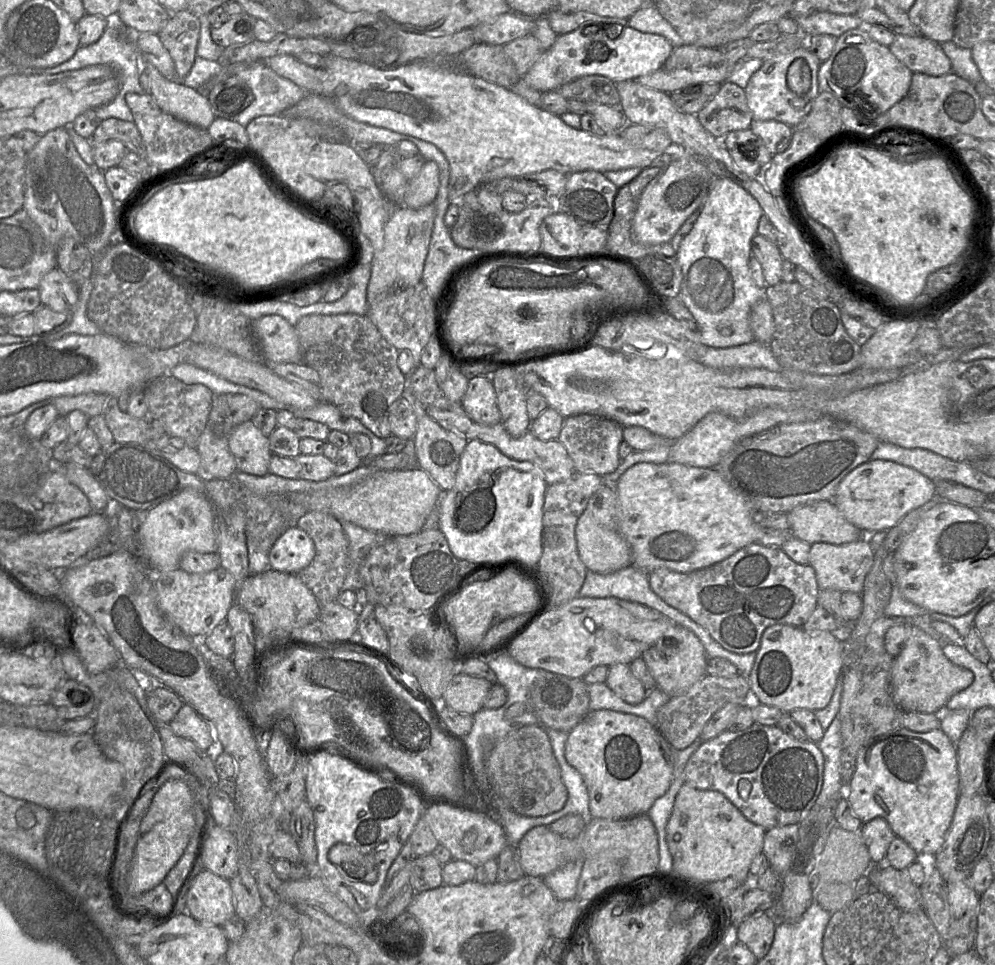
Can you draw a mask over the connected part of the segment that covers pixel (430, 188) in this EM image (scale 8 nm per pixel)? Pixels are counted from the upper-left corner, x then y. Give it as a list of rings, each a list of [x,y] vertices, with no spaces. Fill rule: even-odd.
[[[426,161],[420,172],[409,180],[404,192],[403,205],[419,209],[434,203],[440,187],[439,167],[434,161]]]

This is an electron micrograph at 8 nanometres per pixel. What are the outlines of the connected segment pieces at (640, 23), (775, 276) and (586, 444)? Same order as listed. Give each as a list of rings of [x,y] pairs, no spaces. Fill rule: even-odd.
[[[643,5],[630,18],[628,26],[640,32],[664,36],[675,47],[683,45],[683,41],[674,27],[652,5]]]
[[[756,233],[751,240],[751,255],[761,265],[766,286],[782,281],[783,257],[775,243]]]
[[[578,414],[565,418],[558,441],[564,445],[576,472],[603,476],[614,472],[620,464],[619,446],[623,441],[623,428],[607,417]]]

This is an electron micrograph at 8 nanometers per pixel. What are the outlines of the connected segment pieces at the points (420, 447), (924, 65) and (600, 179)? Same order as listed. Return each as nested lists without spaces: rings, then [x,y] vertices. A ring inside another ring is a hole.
[[[407,376],[402,397],[407,400],[416,415],[416,433],[413,441],[417,466],[423,469],[443,491],[452,489],[455,484],[460,457],[468,440],[455,431],[444,429],[427,414],[427,406],[424,406],[408,388]]]
[[[897,34],[889,49],[912,72],[942,76],[952,72],[952,64],[940,44],[923,35]]]
[[[582,171],[568,175],[565,190],[556,200],[556,208],[571,216],[581,228],[607,231],[614,216],[614,200],[618,187],[597,171]]]

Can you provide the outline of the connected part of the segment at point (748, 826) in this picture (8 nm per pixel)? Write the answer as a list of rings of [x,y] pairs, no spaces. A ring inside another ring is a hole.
[[[684,784],[676,795],[666,825],[666,841],[673,859],[671,881],[677,886],[699,886],[733,878],[739,883],[752,881],[750,865],[762,852],[766,830],[745,818],[728,798],[718,791],[700,790]]]

